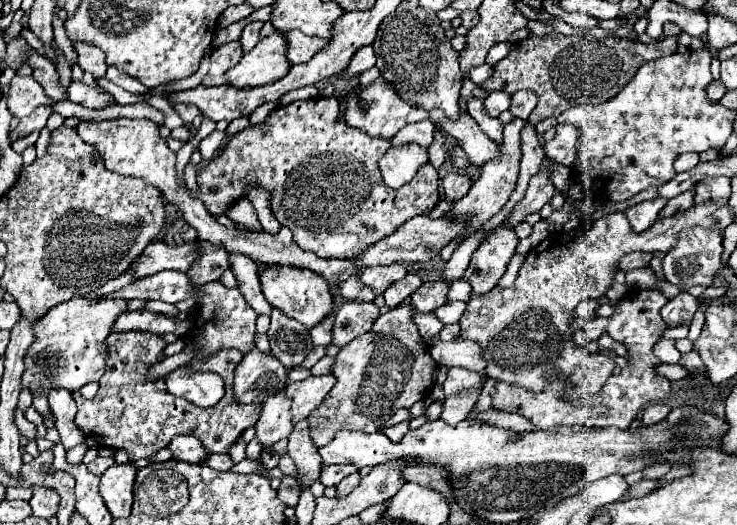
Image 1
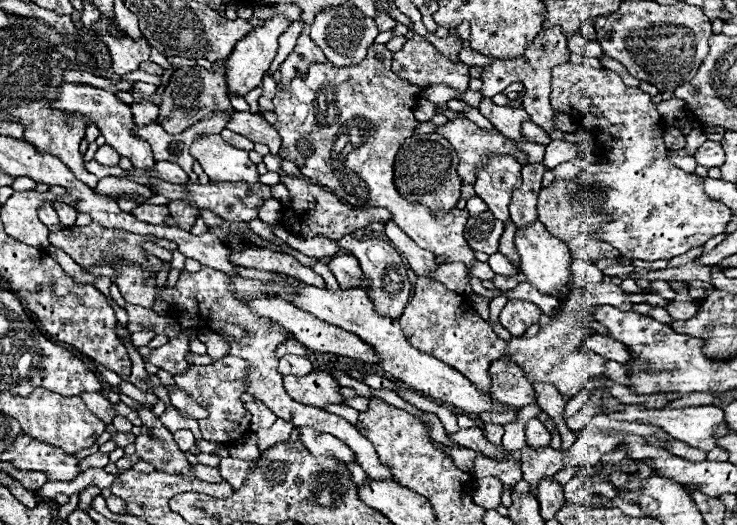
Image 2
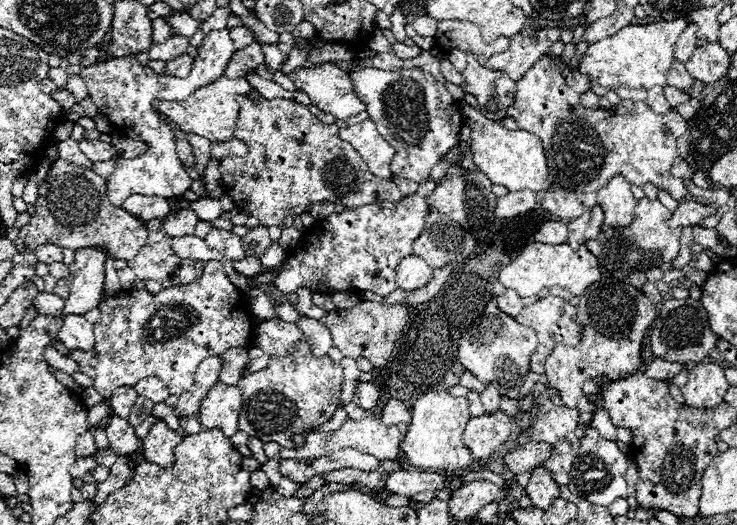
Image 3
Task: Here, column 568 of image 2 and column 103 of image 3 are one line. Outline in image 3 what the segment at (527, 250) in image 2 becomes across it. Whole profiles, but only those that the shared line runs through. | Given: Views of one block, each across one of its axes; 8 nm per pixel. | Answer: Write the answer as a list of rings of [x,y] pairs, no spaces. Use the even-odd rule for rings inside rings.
[[[78,250],[76,252],[76,262],[70,266],[72,278],[68,278],[70,294],[64,300],[62,316],[86,314],[88,310],[92,310],[100,304],[100,298],[104,296],[104,262],[106,262],[106,254],[102,250]]]

